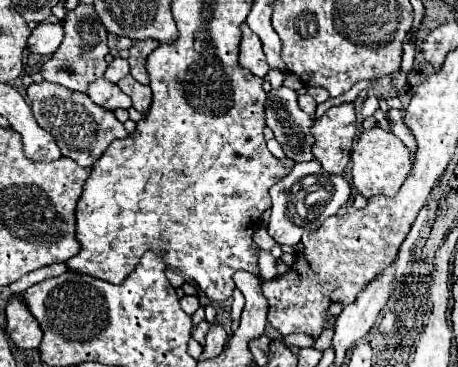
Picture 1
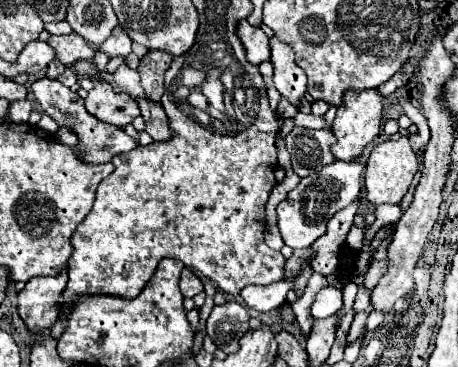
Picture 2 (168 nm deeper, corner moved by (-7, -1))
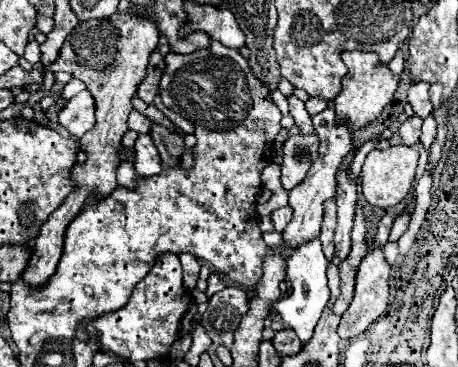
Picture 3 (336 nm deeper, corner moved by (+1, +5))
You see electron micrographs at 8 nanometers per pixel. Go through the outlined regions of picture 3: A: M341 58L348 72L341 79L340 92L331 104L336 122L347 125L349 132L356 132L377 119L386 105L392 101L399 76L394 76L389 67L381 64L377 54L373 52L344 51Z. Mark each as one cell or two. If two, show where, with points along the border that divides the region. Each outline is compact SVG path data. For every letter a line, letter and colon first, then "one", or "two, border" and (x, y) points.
A: one

